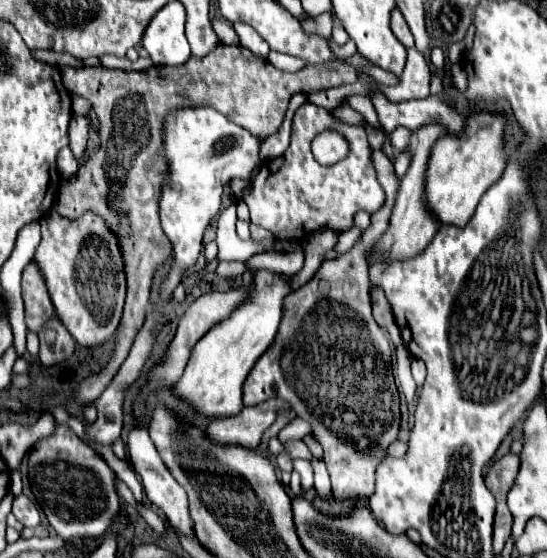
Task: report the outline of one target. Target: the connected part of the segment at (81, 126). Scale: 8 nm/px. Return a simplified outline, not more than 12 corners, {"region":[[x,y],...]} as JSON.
{"region":[[73,113],[69,149],[75,159],[85,151],[89,117]]}

